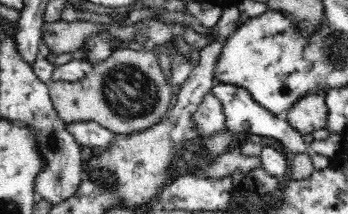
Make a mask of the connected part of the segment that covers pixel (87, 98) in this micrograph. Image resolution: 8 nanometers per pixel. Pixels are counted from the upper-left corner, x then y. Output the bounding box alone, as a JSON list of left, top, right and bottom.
[49,37,193,135]

